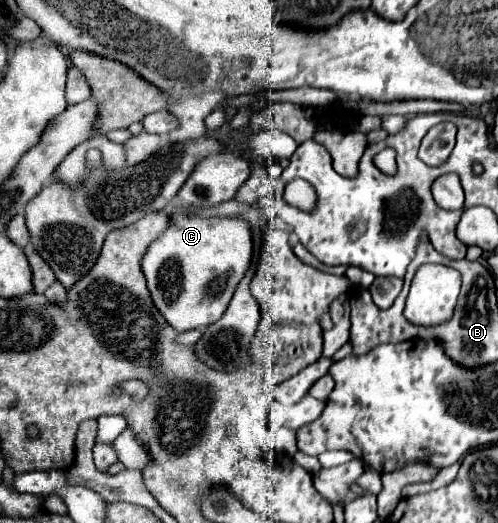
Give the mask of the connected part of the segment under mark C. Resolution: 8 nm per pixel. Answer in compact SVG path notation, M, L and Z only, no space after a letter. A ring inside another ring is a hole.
M169 208L167 230L149 244L143 256L147 288L159 312L177 330L211 326L229 306L239 280L245 276L253 256L251 224L241 218L197 216Z

